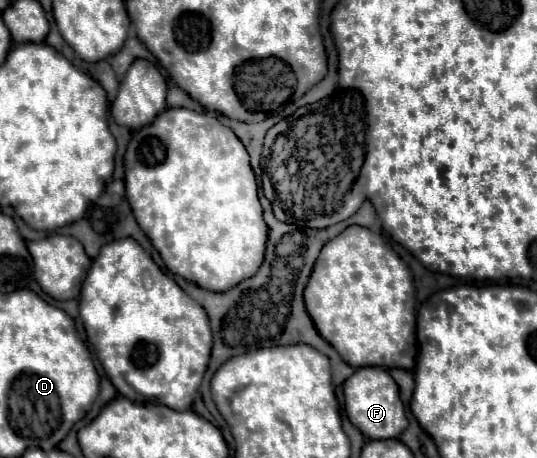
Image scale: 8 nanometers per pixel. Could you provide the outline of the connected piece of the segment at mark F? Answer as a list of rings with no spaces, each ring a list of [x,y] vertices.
[[[360,367],[344,381],[344,407],[350,423],[368,439],[394,439],[408,427],[398,385],[380,367]]]

